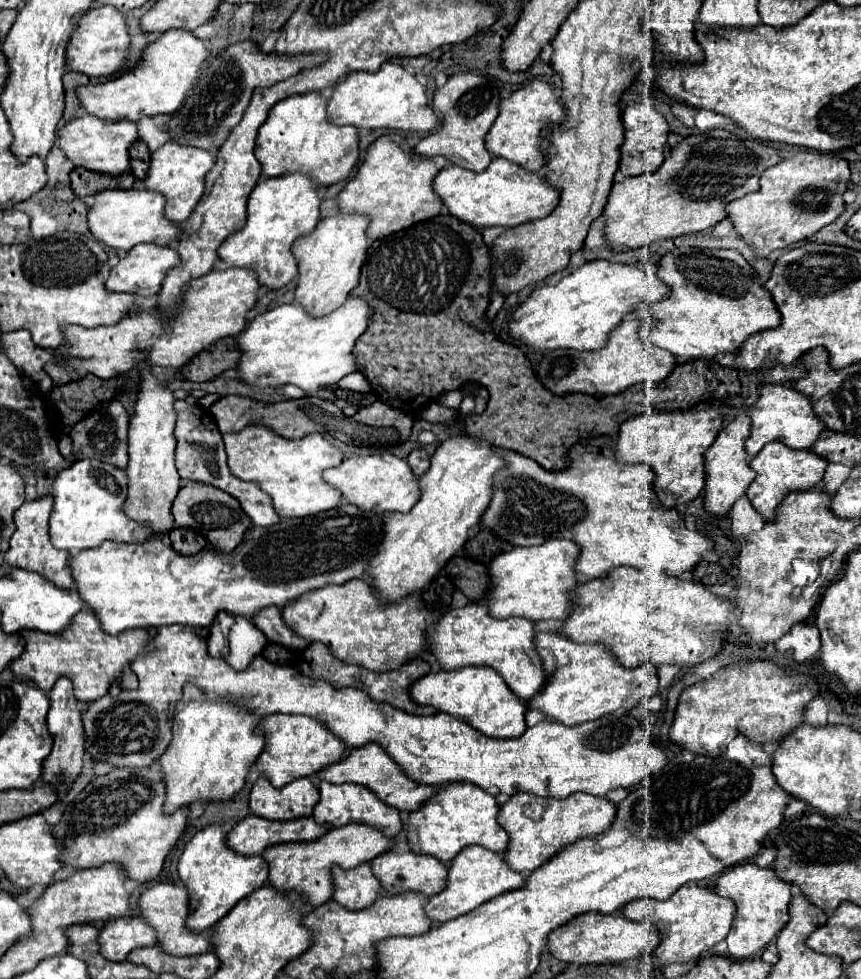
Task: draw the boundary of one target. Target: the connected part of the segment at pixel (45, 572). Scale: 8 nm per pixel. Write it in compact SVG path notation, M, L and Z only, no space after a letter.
M44 496L36 502L24 502L16 510L16 514L14 514L16 532L10 540L10 550L4 554L4 562L8 566L24 568L24 570L30 570L30 572L40 572L40 576L48 578L54 586L64 586L64 590L72 590L74 582L72 582L72 574L68 570L70 554L54 548L52 542L50 542L50 536L48 536L48 518L50 518L52 504L54 504L52 496Z

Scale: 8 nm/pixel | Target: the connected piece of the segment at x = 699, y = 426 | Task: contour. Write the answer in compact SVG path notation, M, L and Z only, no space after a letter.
M698 408L690 412L652 412L626 420L620 426L614 448L616 460L624 464L646 464L654 470L654 490L664 508L692 502L704 490L704 452L722 430L722 418L712 408Z

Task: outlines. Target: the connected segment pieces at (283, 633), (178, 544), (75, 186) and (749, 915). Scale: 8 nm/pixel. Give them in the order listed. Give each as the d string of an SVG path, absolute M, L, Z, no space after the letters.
M268 606L268 610L260 610L260 614L256 614L256 618L252 618L252 622L256 624L256 628L260 628L266 634L266 638L270 642L286 646L290 650L304 650L304 648L308 648L308 642L304 638L296 636L284 624L280 608L276 608L276 606Z
M174 528L170 532L170 542L172 548L180 554L198 554L198 550L206 548L206 540L198 532L186 528Z
M74 168L70 174L70 186L76 196L92 196L96 192L110 190L110 188L132 188L134 180L136 178L130 172L110 176L110 174L92 172L86 168Z
M754 862L738 864L730 870L726 870L716 882L714 892L730 898L736 906L736 916L732 922L732 928L726 936L728 952L732 958L748 958L756 952L760 952L770 940L778 936L778 932L788 922L788 906L790 906L790 886L776 878L776 874L770 868L760 868Z

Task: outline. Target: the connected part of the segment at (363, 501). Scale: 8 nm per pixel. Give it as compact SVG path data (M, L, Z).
M370 454L346 458L340 466L328 468L324 480L336 488L350 504L360 510L384 514L384 512L408 512L418 500L418 478L412 474L406 460L394 454Z

